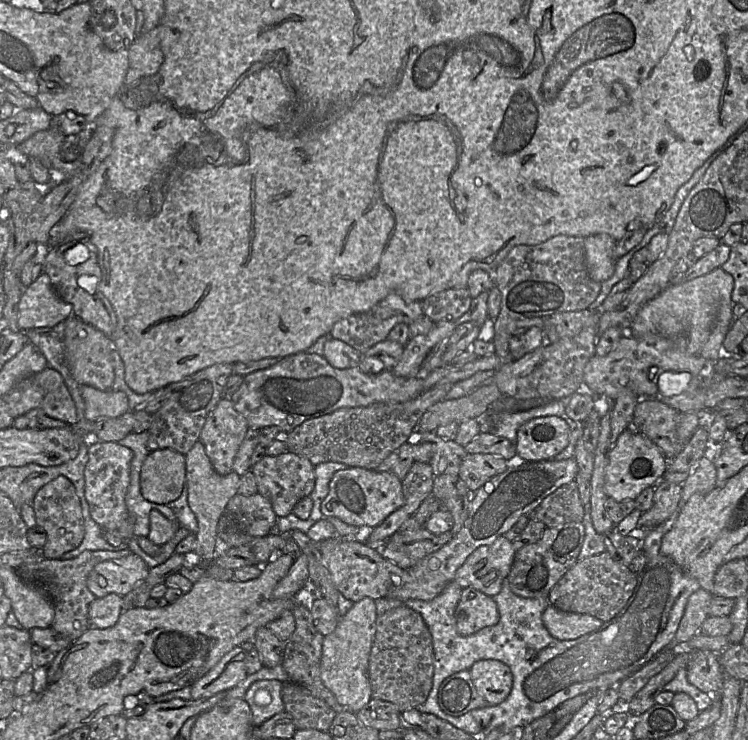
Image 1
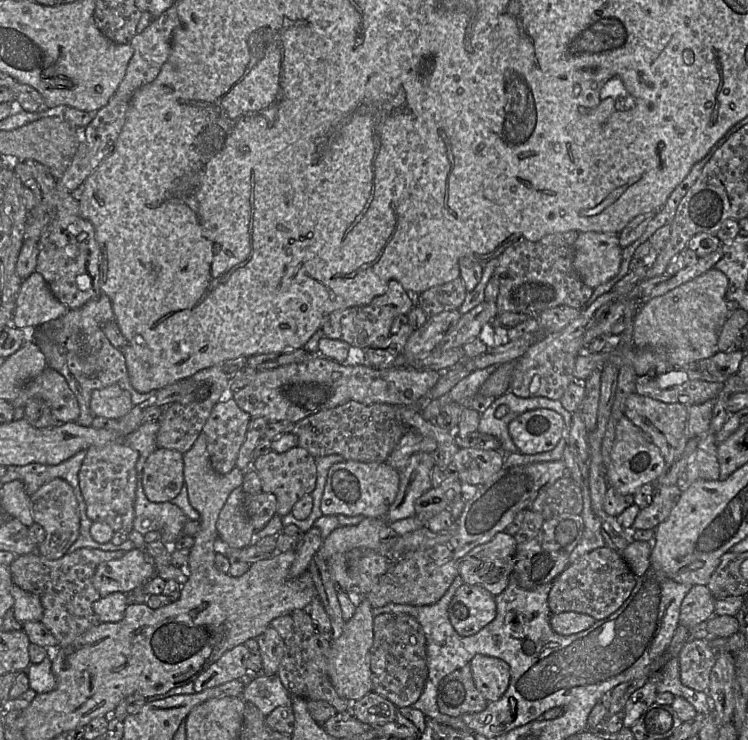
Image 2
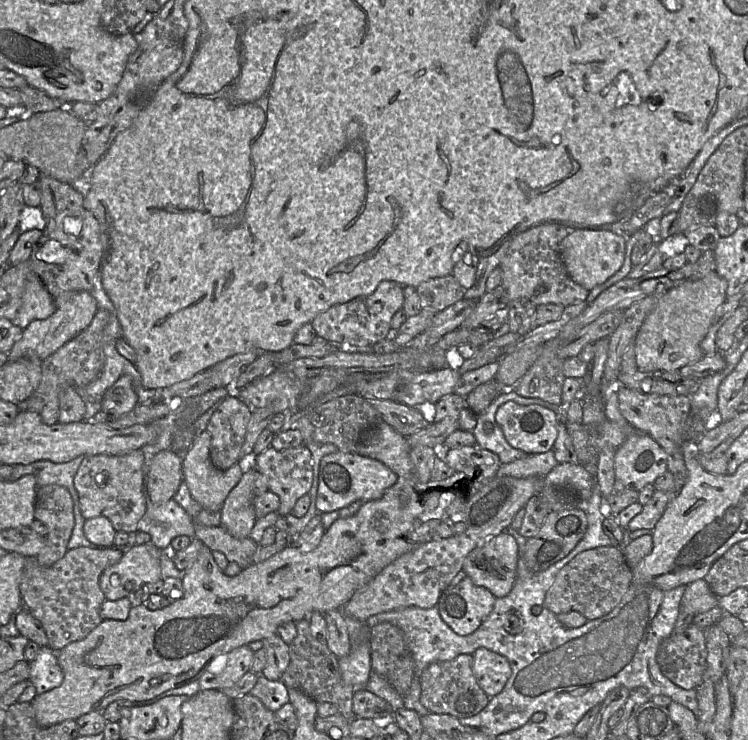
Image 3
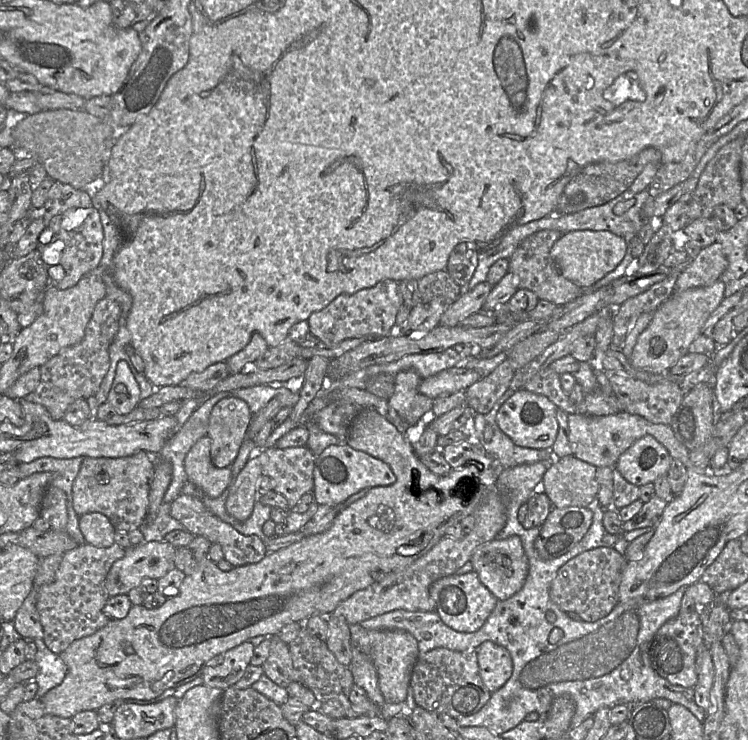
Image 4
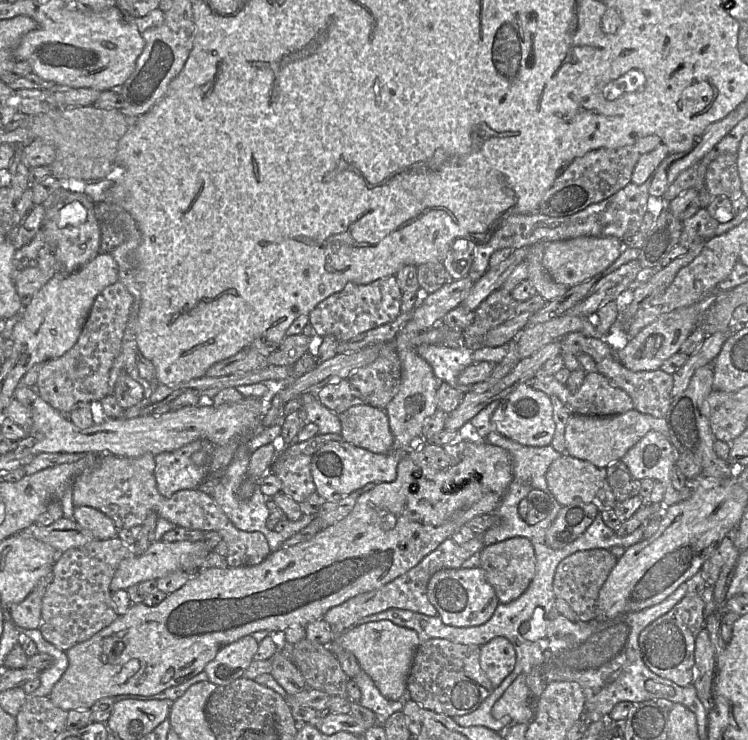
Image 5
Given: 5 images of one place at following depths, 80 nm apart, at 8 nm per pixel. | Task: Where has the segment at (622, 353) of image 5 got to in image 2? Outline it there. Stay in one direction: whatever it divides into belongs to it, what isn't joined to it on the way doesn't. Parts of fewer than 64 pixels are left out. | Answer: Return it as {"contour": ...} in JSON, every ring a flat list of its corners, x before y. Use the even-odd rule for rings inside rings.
{"contour":[[713,267,662,296,641,302,632,325,633,346,639,349,650,349,663,356,673,369,695,367,697,363,712,357,719,351,719,332,732,310,732,306,726,299,728,283,728,277]]}

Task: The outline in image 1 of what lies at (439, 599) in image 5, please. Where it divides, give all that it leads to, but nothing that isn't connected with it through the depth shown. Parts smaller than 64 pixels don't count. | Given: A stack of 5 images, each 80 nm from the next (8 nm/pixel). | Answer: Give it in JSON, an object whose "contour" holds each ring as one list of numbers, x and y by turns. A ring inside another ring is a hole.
{"contour":[[472,587,462,589,454,614,457,631,462,636,496,625,500,618,494,599]]}

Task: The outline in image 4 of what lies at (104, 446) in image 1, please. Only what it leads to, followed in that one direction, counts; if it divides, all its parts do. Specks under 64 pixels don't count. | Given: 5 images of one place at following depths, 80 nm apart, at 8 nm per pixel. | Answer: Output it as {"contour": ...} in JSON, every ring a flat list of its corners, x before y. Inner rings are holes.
{"contour":[[145,451,120,458,85,457,72,488,75,512,79,516,91,512,102,513,109,518,115,531,129,532,139,528,145,521,148,511,150,484,154,474,155,462,156,457]]}

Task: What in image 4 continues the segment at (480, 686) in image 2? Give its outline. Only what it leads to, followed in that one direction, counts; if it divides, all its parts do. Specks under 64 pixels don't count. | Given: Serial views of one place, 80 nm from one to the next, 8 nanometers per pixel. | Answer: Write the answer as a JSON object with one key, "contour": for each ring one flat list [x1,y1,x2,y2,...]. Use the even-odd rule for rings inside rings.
{"contour":[[491,641,482,643,476,649,479,672,487,689,494,693,511,677,513,661,509,651]]}

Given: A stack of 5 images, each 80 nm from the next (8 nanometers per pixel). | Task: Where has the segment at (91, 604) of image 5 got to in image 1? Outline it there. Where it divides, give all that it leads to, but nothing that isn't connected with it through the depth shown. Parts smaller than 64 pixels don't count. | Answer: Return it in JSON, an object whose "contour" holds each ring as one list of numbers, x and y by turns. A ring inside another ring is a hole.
{"contour":[[128,547,117,551,99,550,83,551,77,557,67,560,48,559,20,565,16,573,25,581,40,586,54,606,54,618,50,625,58,633,66,636,71,641,79,638,89,627,88,606,95,596,88,589,86,580,94,566,102,561,113,560,132,553]]}

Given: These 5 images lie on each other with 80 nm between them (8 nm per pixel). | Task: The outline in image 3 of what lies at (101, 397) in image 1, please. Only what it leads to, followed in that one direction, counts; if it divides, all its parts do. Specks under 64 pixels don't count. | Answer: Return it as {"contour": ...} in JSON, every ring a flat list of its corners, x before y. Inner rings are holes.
{"contour":[[122,375,104,393,101,401,101,410,116,416,123,416,137,404,138,398,131,377]]}

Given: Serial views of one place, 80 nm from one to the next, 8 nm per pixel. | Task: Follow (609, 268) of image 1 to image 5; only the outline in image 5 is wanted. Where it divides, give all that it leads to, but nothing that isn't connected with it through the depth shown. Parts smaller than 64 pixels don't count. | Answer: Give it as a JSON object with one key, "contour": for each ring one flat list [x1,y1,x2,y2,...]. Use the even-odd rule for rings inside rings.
{"contour":[[612,236,558,240,547,243,542,264,553,281,570,288,606,270,621,255,623,248,621,240]]}

